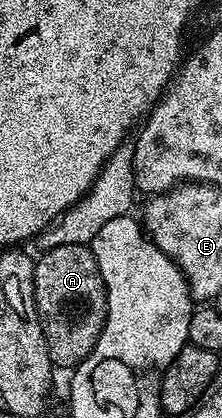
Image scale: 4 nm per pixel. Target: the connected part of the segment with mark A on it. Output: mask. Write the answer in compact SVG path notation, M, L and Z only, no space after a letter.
M63 245L45 249L35 262L34 295L36 310L40 316L40 326L48 340L48 354L53 366L75 367L85 361L98 343L98 335L104 330L104 320L108 318L108 292L104 289L102 275L98 271L96 257L88 245Z

